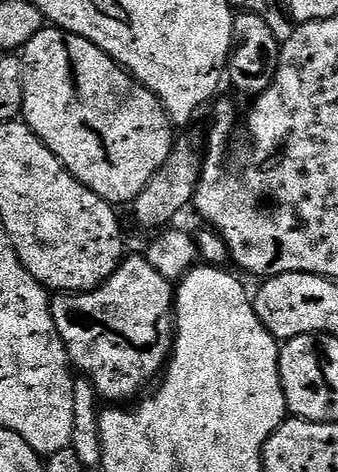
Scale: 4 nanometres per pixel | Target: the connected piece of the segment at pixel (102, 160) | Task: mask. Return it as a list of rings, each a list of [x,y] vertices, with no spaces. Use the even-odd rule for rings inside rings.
[[[46,26],[31,38],[19,55],[23,62],[23,120],[49,147],[51,154],[80,184],[114,206],[132,205],[172,154],[175,125],[161,100],[133,79],[99,46],[87,38]]]

